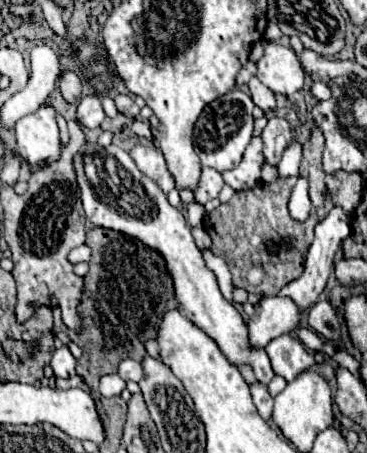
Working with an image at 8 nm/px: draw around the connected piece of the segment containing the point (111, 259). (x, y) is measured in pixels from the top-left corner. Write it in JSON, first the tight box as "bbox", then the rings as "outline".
{"bbox":[71,228,179,380],"outline":[[[93,228],[87,232],[87,246],[91,246],[93,256],[89,260],[89,272],[85,276],[85,290],[81,310],[85,318],[91,316],[91,324],[83,326],[81,334],[71,334],[89,356],[89,374],[99,380],[105,374],[117,372],[117,366],[125,358],[143,360],[147,356],[145,342],[153,338],[153,286],[163,294],[163,310],[177,310],[179,302],[173,290],[173,278],[167,270],[165,258],[145,246],[143,242],[113,232],[107,228]]]}

